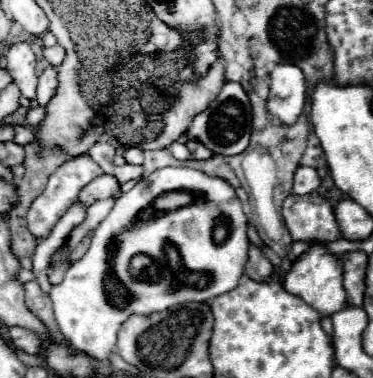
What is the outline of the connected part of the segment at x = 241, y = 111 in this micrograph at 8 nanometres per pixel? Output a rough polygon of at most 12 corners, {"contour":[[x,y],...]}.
{"contour":[[227,82],[187,136],[213,154],[241,154],[251,104]]}

